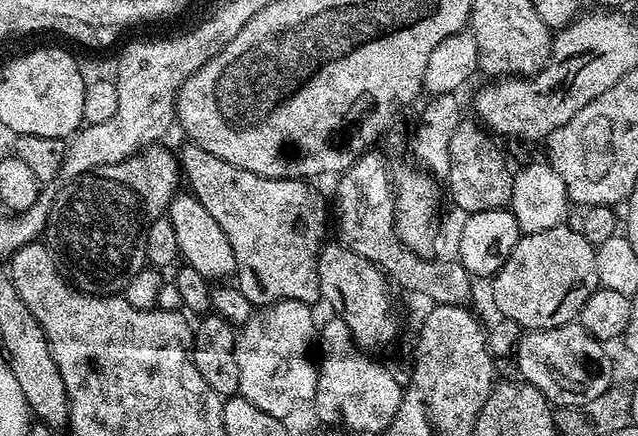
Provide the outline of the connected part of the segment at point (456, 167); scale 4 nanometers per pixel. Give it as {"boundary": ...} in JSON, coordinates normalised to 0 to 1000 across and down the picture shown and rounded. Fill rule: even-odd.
{"boundary":[[[724,271],[707,314],[707,388],[701,404],[704,447],[723,489],[796,477],[803,452],[806,394],[768,303],[740,271]]]}

